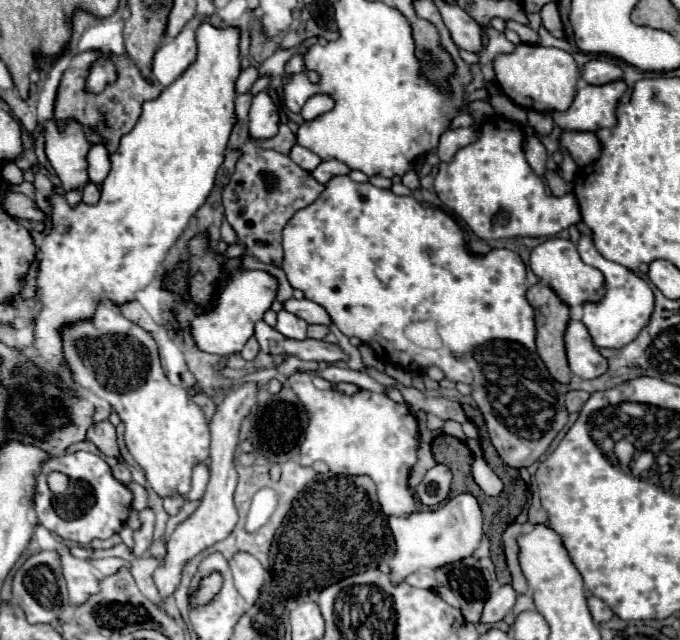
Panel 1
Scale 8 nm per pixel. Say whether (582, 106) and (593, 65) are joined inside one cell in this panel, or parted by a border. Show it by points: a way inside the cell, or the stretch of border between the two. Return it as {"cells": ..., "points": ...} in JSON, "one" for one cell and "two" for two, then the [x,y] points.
{"cells":"two","points":[[582,84],[602,85],[609,84],[610,82],[615,82],[616,80],[624,79]]}

